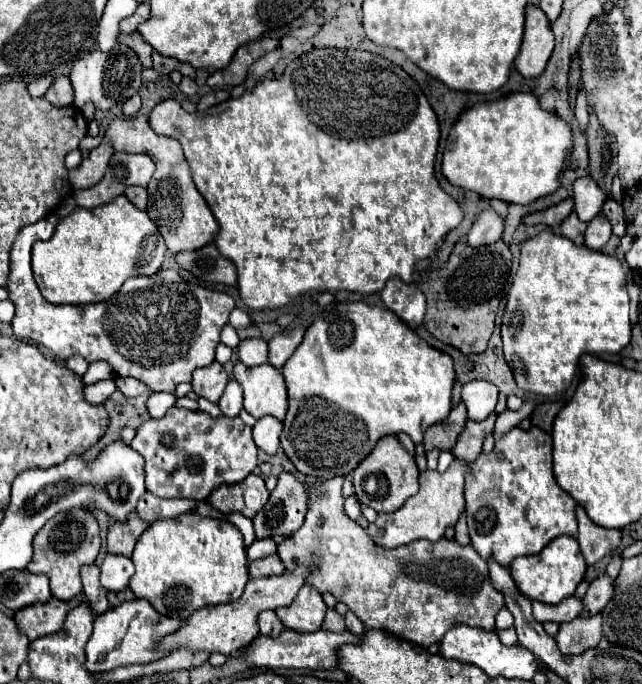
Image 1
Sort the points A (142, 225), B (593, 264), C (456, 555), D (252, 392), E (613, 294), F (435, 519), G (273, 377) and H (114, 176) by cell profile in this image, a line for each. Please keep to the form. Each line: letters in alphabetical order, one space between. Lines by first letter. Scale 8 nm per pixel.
A
B E
C
D G
F
H

